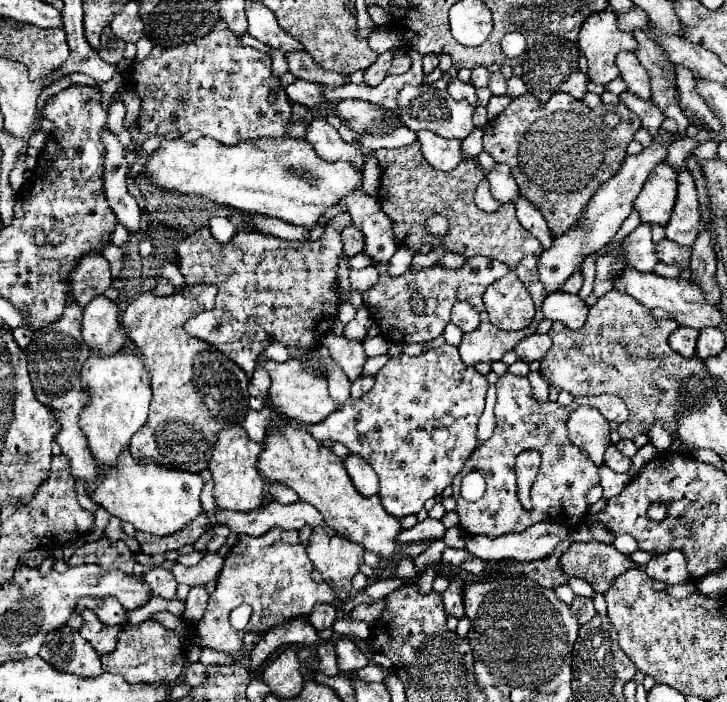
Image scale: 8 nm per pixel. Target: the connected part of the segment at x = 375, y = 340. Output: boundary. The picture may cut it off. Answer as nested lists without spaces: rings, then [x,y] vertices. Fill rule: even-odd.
[[[376,335],[372,339],[366,339],[364,341],[364,351],[366,351],[366,357],[378,357],[378,355],[384,355],[390,347],[390,341],[382,335]]]

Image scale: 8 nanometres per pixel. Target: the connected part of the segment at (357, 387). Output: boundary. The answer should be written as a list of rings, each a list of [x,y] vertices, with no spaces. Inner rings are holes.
[[[358,377],[352,383],[352,399],[360,399],[374,385],[374,377]]]

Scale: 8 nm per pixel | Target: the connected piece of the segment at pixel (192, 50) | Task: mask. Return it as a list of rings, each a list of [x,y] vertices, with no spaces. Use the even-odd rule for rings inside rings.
[[[218,21],[208,37],[198,41],[178,45],[178,47],[160,47],[156,45],[150,55],[132,65],[126,73],[126,83],[136,89],[142,99],[138,127],[148,135],[168,135],[168,133],[186,133],[190,129],[202,131],[202,135],[212,137],[224,145],[236,145],[248,139],[260,137],[288,137],[288,117],[292,113],[292,103],[284,93],[280,79],[272,75],[272,59],[268,53],[262,53],[252,47],[240,47],[238,37],[228,31],[224,21]],[[276,93],[276,101],[270,101],[270,95]]]

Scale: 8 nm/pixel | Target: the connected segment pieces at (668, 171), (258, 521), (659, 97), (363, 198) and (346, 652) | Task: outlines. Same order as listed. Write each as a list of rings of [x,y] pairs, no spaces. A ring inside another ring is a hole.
[[[660,163],[652,177],[644,183],[644,189],[638,193],[634,201],[634,209],[640,213],[644,223],[660,223],[666,225],[676,201],[676,171]]]
[[[278,501],[268,503],[266,507],[258,507],[250,513],[240,513],[240,511],[220,511],[218,515],[222,517],[238,517],[238,533],[240,535],[262,535],[274,527],[280,529],[302,529],[304,525],[316,527],[322,525],[328,535],[334,535],[336,531],[330,529],[324,521],[322,515],[316,511],[314,505],[308,505],[304,501],[292,503],[292,505],[282,505]]]
[[[636,31],[634,37],[638,41],[636,55],[638,55],[640,63],[648,69],[648,75],[650,75],[652,101],[664,113],[664,117],[678,121],[678,133],[680,133],[680,137],[686,137],[686,129],[688,129],[690,121],[678,103],[674,65],[668,61],[668,57],[664,53],[660,53],[660,49],[642,31]]]
[[[358,189],[356,193],[342,197],[340,205],[348,207],[354,225],[362,229],[366,237],[366,253],[376,261],[390,261],[398,245],[392,233],[392,221],[380,209],[380,201]]]
[[[338,639],[336,641],[336,655],[338,655],[340,671],[358,671],[364,665],[368,665],[368,657],[350,639]]]

